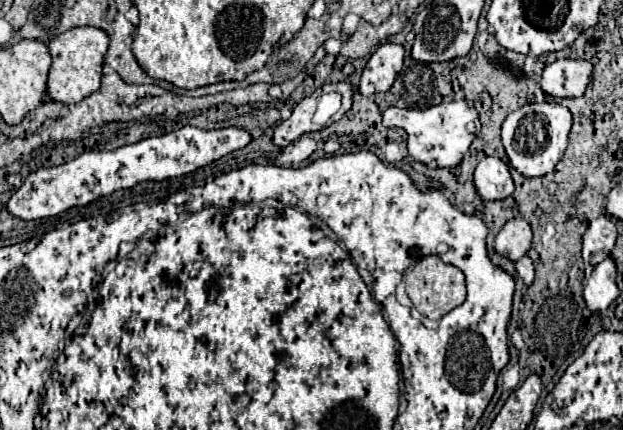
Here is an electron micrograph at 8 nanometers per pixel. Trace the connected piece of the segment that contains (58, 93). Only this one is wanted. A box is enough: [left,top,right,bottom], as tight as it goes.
[48,27,108,103]

